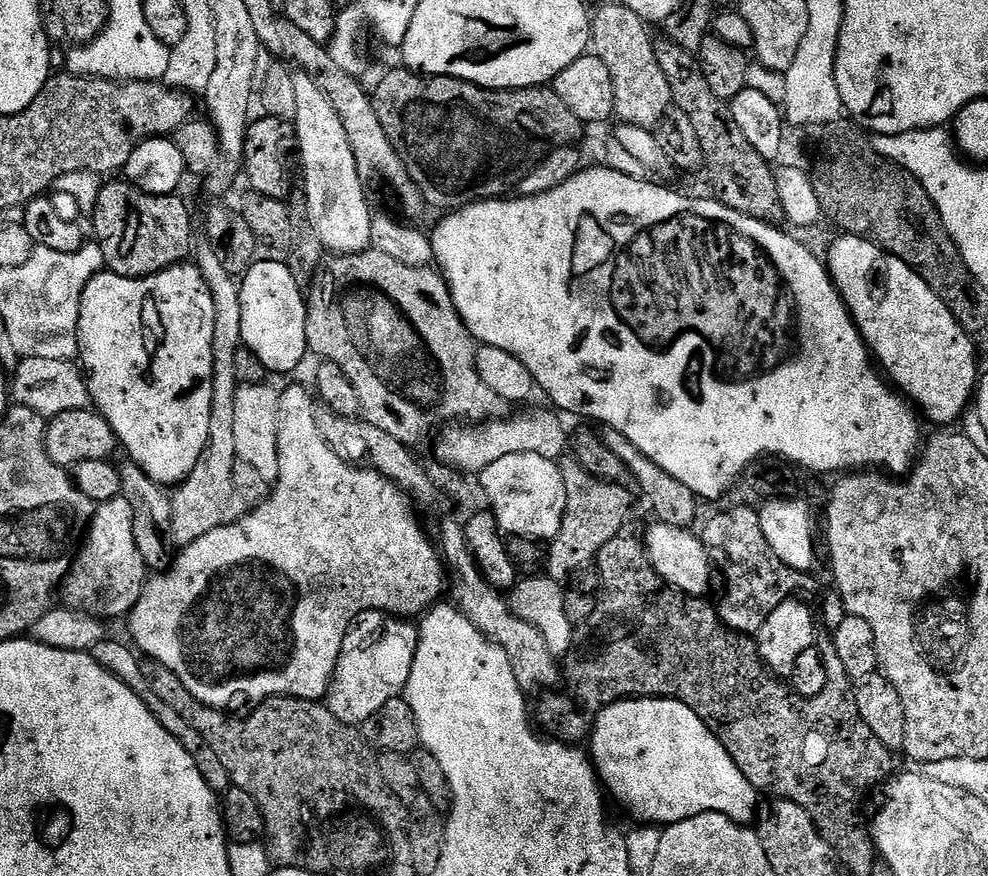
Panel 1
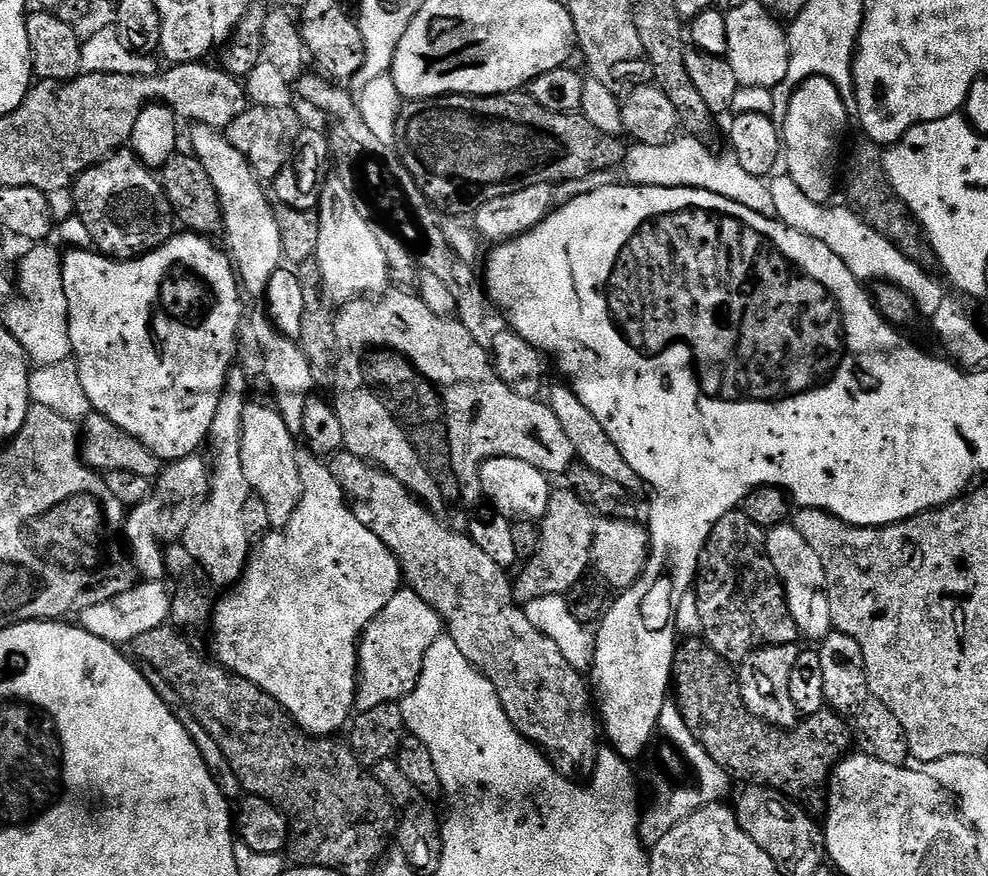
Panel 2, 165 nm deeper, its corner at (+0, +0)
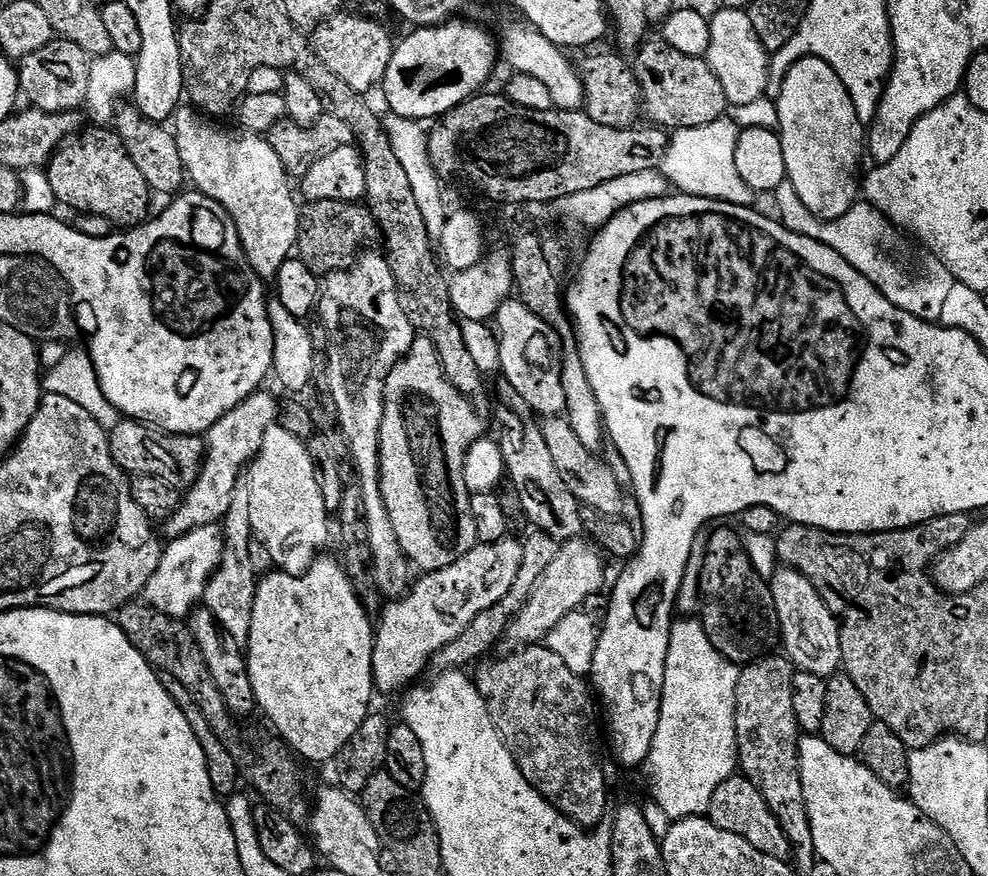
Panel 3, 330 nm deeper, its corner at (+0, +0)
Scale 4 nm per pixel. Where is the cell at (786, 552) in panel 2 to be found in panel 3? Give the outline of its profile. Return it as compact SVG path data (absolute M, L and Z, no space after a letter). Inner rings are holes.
M787 566L777 567L776 573L770 581L772 585L772 597L774 606L778 610L778 622L780 623L780 638L782 641L783 655L792 662L793 669L809 672L814 676L829 678L841 671L844 659L842 658L842 646L840 645L840 624L830 614L826 602L814 590L814 586L800 572Z

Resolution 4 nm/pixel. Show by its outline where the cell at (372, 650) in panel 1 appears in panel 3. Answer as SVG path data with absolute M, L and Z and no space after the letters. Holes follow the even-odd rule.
M505 538L493 544L477 543L475 548L471 548L466 555L458 558L454 566L446 566L446 570L423 573L417 584L415 581L403 596L393 599L389 603L392 605L389 608L387 605L379 613L380 624L378 620L372 641L372 683L377 693L400 691L403 693L409 686L415 685L419 681L416 679L424 671L429 671L432 659L436 657L438 650L450 646L450 642L461 636L466 626L470 626L470 622L478 618L478 614L490 610L495 604L502 602L506 594L510 594L514 578L518 578L518 569L522 566L524 549L519 539L517 541L512 539Z

